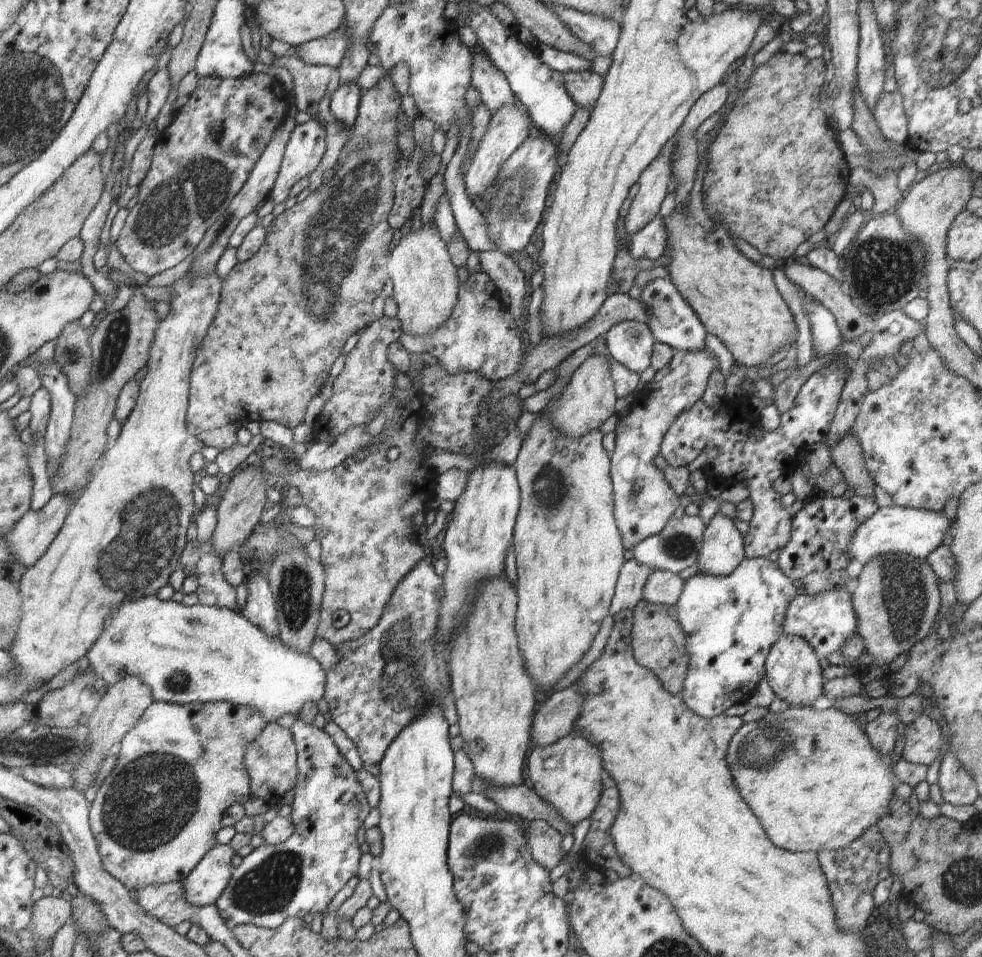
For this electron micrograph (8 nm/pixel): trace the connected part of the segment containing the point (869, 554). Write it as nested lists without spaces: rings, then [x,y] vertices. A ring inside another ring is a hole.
[[[880,507],[874,516],[863,522],[851,540],[849,555],[851,561],[856,561],[862,566],[873,558],[883,554],[909,554],[916,558],[926,559],[927,556],[942,545],[952,522],[942,511],[917,509],[914,507]]]

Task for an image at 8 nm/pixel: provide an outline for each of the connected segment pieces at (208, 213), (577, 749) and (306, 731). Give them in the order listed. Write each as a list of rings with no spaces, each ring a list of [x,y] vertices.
[[[250,73],[237,79],[197,77],[197,86],[188,102],[181,106],[157,139],[151,167],[139,184],[136,205],[129,211],[115,242],[132,270],[153,277],[193,254],[209,226],[224,214],[229,202],[246,184],[275,130],[285,121],[292,103],[292,93],[269,73]]]
[[[574,730],[562,740],[545,747],[532,748],[528,756],[528,778],[532,784],[532,790],[544,802],[556,809],[556,812],[567,822],[568,825],[576,826],[582,820],[586,820],[594,812],[601,797],[601,788],[609,774],[603,769],[599,749],[586,737]]]
[[[298,716],[288,729],[292,733],[297,750],[298,774],[290,815],[294,832],[286,842],[260,845],[233,869],[228,884],[213,906],[230,931],[238,925],[248,923],[263,929],[275,929],[287,918],[302,919],[306,914],[322,913],[326,911],[332,898],[346,886],[346,882],[358,874],[362,853],[356,840],[356,832],[366,820],[371,806],[368,805],[364,789],[357,781],[355,770],[340,754],[336,743],[322,729],[304,722]]]

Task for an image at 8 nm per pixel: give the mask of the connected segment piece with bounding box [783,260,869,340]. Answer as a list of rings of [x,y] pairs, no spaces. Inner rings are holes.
[[[790,260],[783,266],[786,278],[794,284],[801,286],[808,296],[811,296],[819,303],[822,303],[833,315],[837,322],[843,340],[858,340],[868,330],[868,318],[860,312],[860,309],[852,302],[852,299],[845,293],[844,286],[835,278],[826,274],[815,266],[798,264]]]

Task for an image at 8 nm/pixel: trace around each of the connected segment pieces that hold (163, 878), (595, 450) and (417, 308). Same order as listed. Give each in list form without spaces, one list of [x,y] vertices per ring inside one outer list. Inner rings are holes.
[[[154,701],[144,711],[136,726],[120,741],[120,752],[117,754],[117,763],[110,776],[103,780],[94,801],[89,805],[89,823],[104,870],[108,871],[116,880],[119,880],[130,892],[150,885],[163,885],[183,881],[187,874],[204,858],[204,855],[218,843],[216,833],[223,826],[222,817],[227,808],[233,804],[243,804],[250,799],[251,788],[249,774],[244,764],[247,746],[264,730],[267,724],[258,709],[216,701],[209,703],[193,702],[188,704],[157,703]]]
[[[536,413],[535,420],[530,428],[525,439],[522,441],[520,452],[517,459],[513,462],[512,468],[516,473],[521,501],[519,511],[515,520],[513,530],[514,550],[516,554],[516,572],[517,580],[515,587],[517,590],[517,611],[515,614],[515,631],[517,634],[517,643],[525,660],[525,667],[535,680],[538,688],[552,689],[557,682],[565,676],[565,674],[574,666],[590,648],[594,637],[603,618],[609,615],[609,608],[611,600],[615,593],[615,586],[619,577],[620,569],[625,563],[624,560],[624,545],[622,535],[618,530],[616,519],[614,516],[614,491],[613,482],[611,479],[611,460],[603,447],[603,434],[599,429],[591,430],[586,434],[580,435],[578,438],[567,437],[563,435],[558,429],[551,427],[548,413]],[[570,510],[570,516],[564,516],[566,526],[552,530],[552,512],[566,512]]]
[[[434,222],[424,224],[418,232],[401,238],[387,260],[387,274],[393,284],[397,302],[397,318],[404,333],[413,337],[428,337],[437,332],[451,317],[458,300],[457,268],[452,264],[447,244]]]

